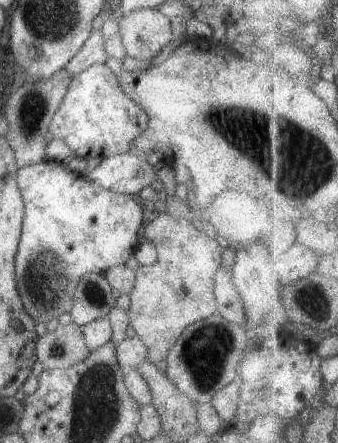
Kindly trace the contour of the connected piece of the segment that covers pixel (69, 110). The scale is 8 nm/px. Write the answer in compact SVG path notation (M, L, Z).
M104 63L86 68L73 77L49 131L54 139L65 141L72 154L94 159L132 151L134 139L146 131L148 124L145 109L126 95L118 77Z

